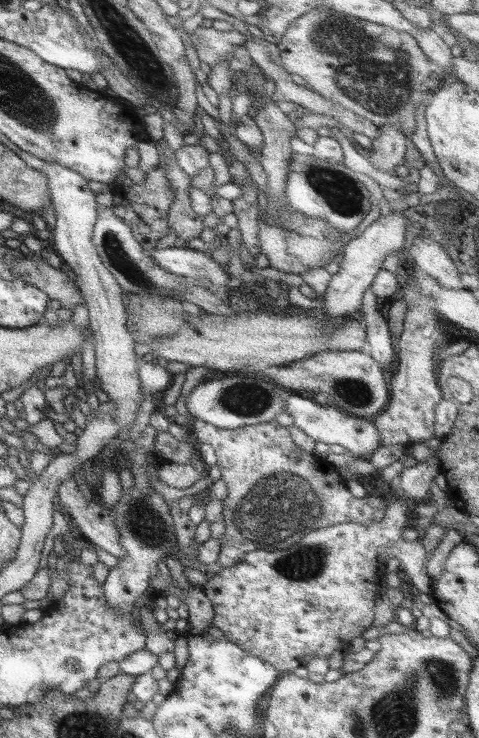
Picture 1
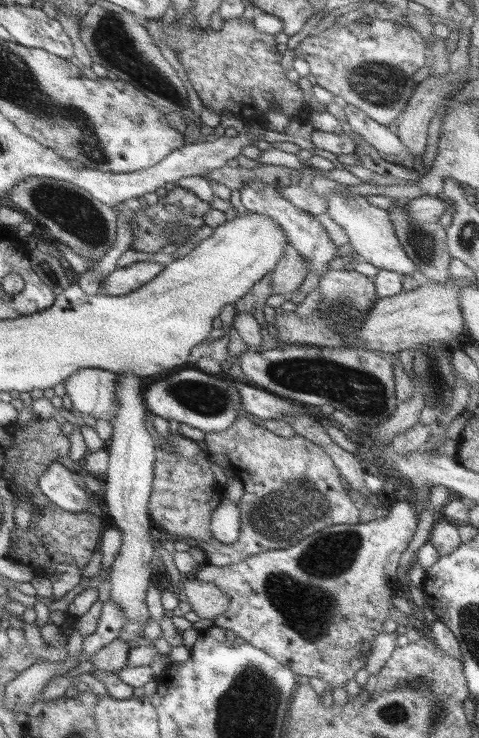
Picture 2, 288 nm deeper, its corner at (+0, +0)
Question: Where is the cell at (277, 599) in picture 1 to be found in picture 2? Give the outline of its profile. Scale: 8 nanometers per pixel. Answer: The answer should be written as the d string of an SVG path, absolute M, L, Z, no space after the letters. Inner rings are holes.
M393 500L389 512L385 512L381 520L325 526L291 548L261 552L223 568L203 564L193 578L215 586L229 596L227 610L213 620L213 628L229 630L253 648L263 650L279 664L287 666L297 676L319 678L329 684L329 688L339 688L345 686L359 668L365 668L373 638L383 632L381 624L387 620L391 598L397 588L397 562L407 548L407 542L411 542L417 520L419 516L413 516L413 508L409 508L405 500Z

